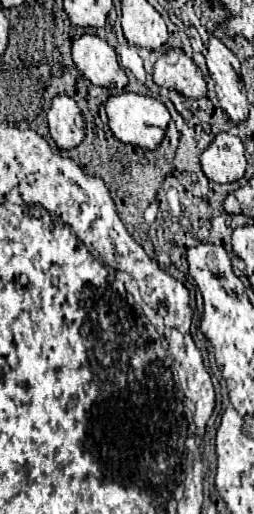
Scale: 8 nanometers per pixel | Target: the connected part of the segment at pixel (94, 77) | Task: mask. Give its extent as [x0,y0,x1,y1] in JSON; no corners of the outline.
[72,34,128,92]

